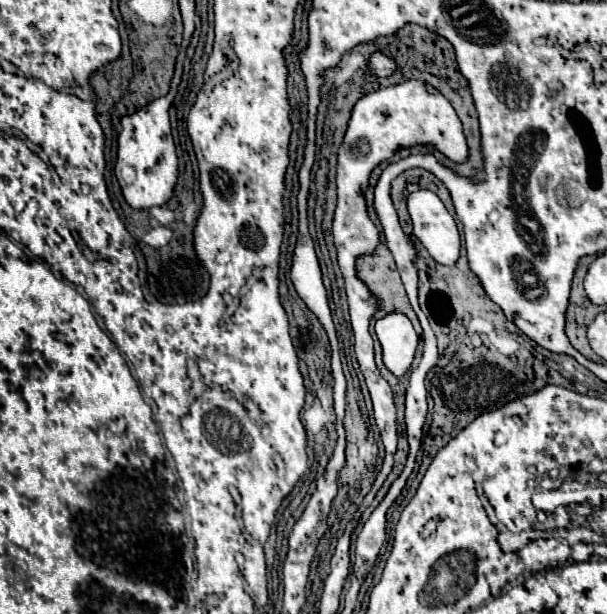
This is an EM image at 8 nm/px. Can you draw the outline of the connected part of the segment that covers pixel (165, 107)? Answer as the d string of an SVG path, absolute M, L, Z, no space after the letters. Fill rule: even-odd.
M180 51L178 60L176 60L176 72L172 78L172 86L166 96L156 98L154 102L146 104L138 112L120 118L118 156L116 156L114 170L116 170L116 178L120 182L126 202L136 210L164 206L170 200L176 178L178 178L178 158L176 158L176 148L174 148L174 140L172 140L168 110L170 110L170 104L176 96L176 90L178 90L178 84L183 75L185 58L186 54L184 55Z

